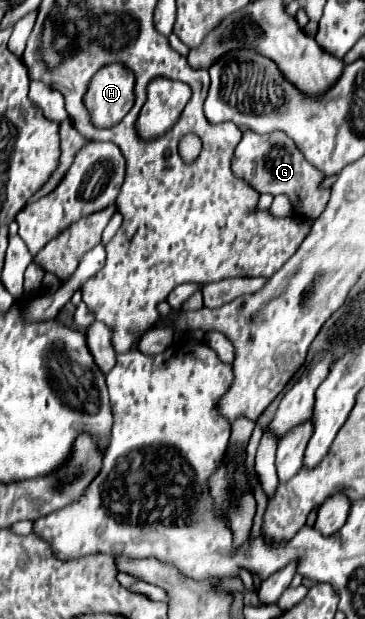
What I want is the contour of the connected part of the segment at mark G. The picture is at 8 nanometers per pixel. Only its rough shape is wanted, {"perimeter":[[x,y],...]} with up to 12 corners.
{"perimeter":[[245,130],[231,170],[319,218],[325,174],[283,132]]}

